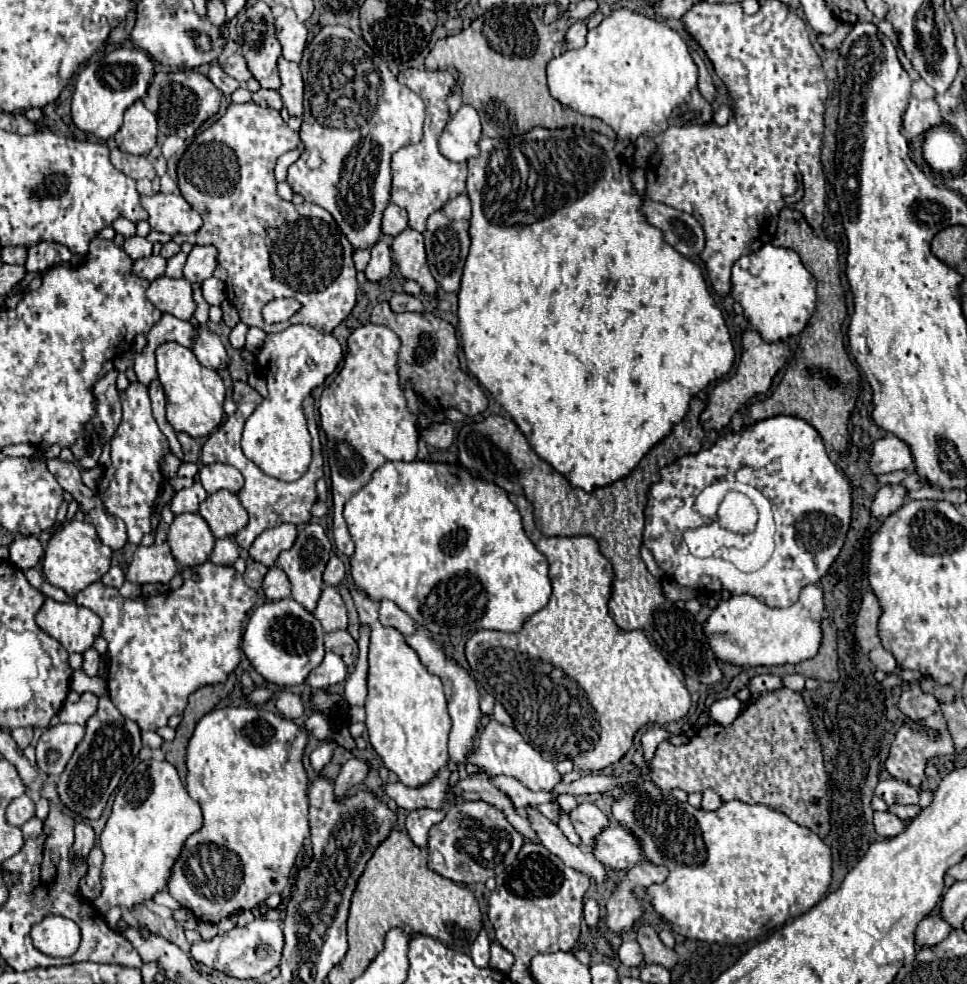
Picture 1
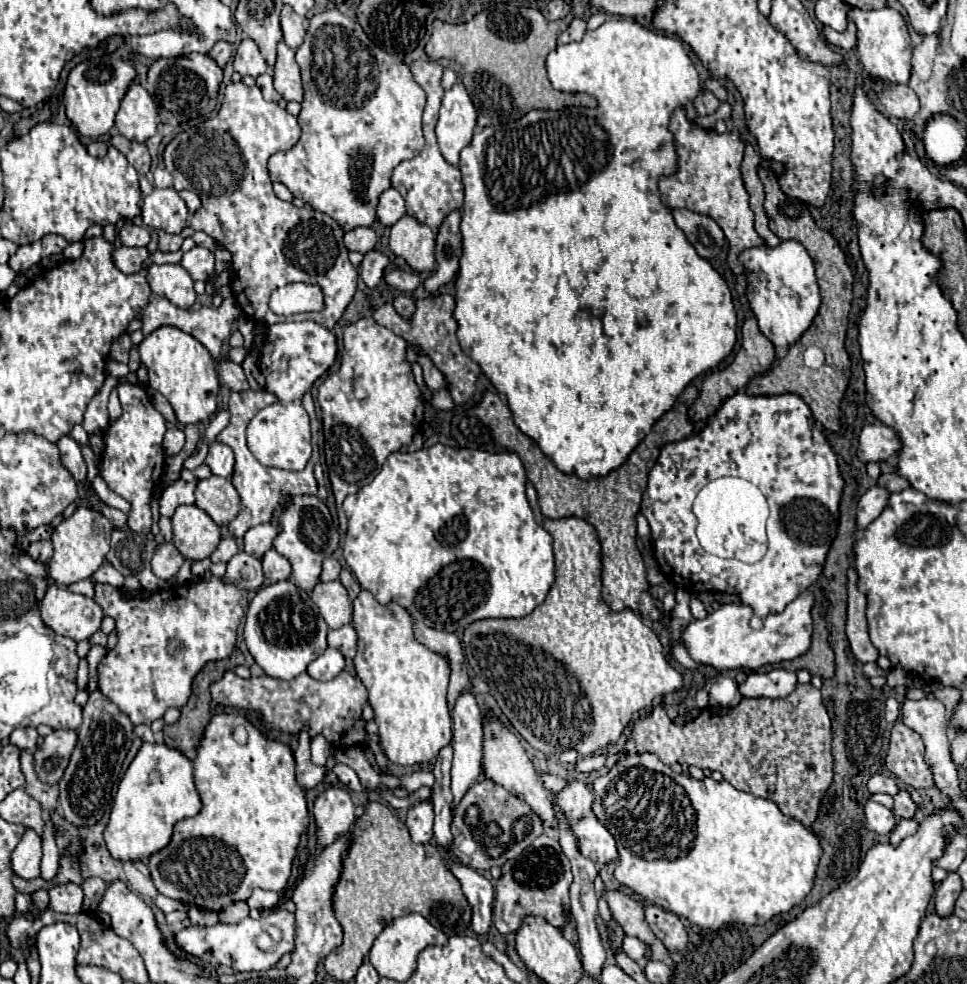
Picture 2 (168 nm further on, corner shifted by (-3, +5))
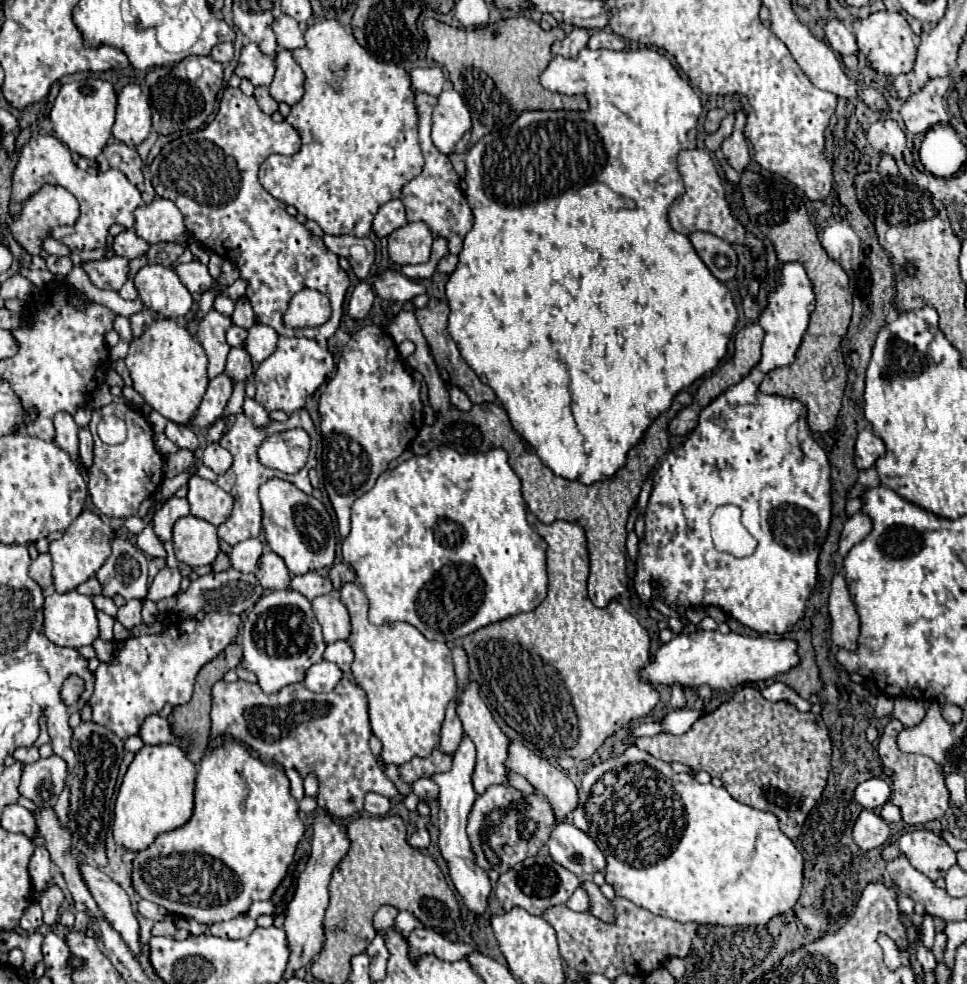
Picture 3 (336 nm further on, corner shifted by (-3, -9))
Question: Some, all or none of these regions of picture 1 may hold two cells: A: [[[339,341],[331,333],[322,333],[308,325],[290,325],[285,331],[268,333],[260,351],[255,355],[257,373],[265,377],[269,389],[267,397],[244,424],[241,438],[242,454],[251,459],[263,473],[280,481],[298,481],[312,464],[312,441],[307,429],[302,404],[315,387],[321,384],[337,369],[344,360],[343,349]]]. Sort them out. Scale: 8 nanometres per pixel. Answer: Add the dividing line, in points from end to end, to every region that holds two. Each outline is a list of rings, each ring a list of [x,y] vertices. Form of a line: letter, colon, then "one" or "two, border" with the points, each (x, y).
A: one

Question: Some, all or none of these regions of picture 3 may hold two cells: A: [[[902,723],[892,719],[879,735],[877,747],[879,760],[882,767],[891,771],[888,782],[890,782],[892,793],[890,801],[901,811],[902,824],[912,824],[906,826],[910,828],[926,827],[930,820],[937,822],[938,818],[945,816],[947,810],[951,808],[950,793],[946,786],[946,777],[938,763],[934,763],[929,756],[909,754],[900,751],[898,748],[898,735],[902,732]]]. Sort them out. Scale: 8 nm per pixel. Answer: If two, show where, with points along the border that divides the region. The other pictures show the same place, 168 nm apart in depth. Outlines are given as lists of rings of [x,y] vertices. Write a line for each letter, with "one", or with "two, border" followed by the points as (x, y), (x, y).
A: one

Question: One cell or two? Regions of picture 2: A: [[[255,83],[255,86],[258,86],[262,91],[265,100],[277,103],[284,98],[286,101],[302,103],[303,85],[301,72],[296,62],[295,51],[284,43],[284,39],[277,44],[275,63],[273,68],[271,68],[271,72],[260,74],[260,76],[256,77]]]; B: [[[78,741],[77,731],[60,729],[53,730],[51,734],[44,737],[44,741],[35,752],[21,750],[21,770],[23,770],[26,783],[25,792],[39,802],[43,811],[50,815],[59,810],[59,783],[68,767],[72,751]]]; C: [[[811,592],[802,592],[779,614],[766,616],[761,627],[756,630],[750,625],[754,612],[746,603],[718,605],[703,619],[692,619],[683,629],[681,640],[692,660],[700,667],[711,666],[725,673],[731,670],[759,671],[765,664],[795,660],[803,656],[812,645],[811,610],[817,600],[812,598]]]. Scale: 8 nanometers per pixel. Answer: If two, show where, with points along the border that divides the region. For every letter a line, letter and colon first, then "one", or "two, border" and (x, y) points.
A: two, border (271, 71), (273, 88), (282, 98)
B: two, border (33, 753), (33, 769), (37, 777), (46, 783), (58, 785)
C: one

